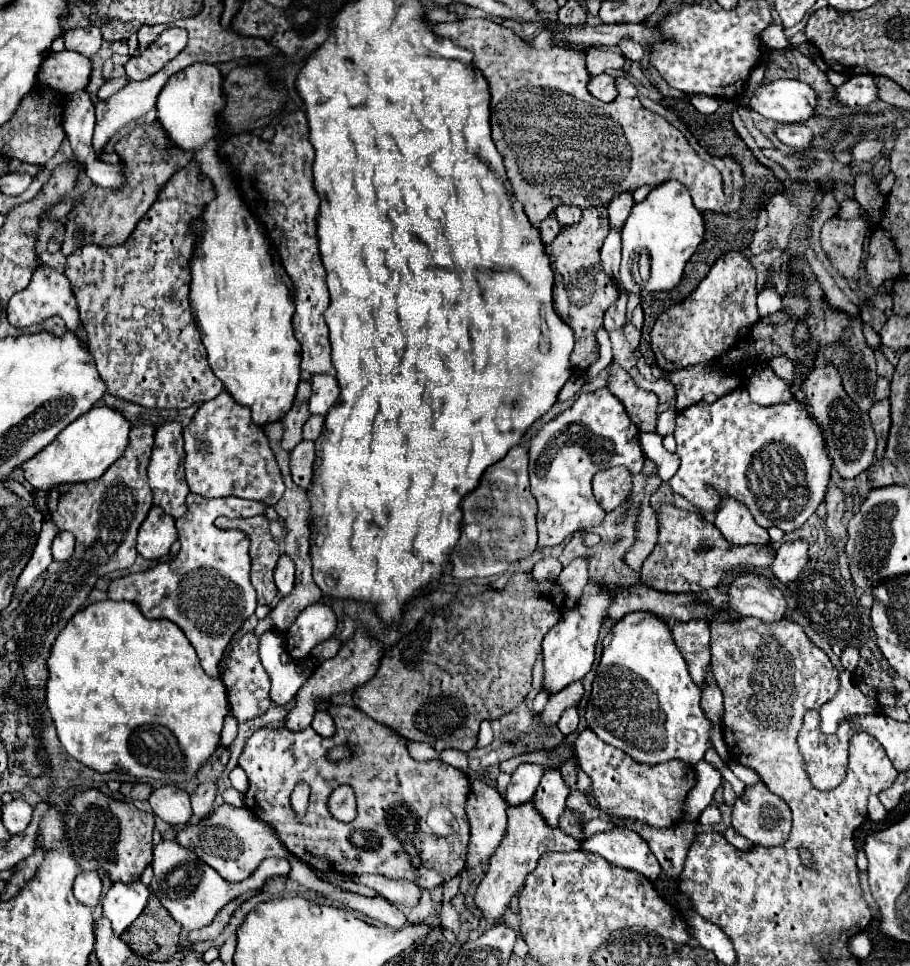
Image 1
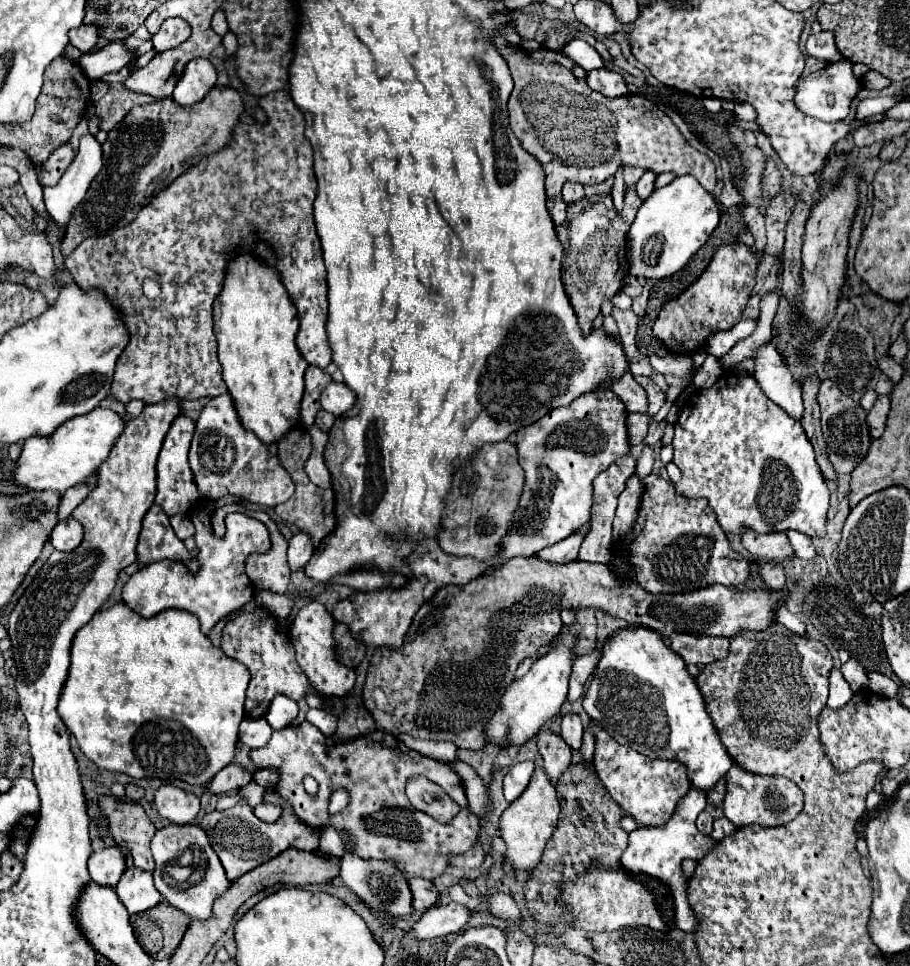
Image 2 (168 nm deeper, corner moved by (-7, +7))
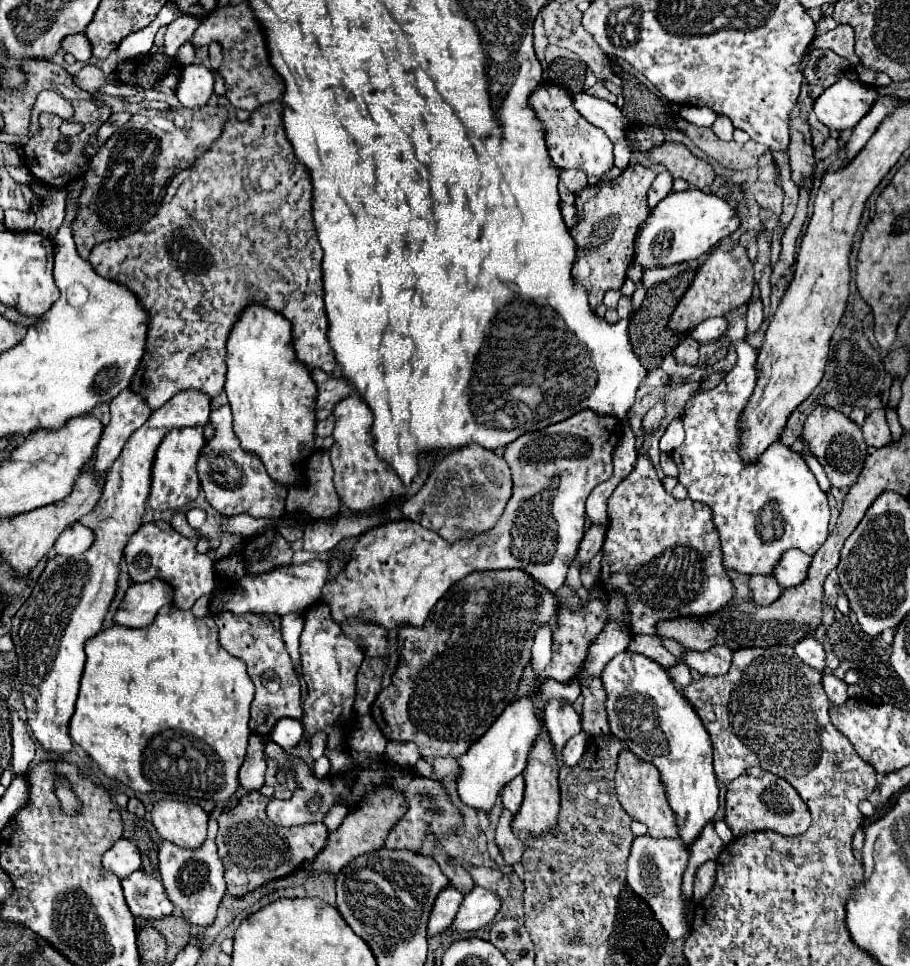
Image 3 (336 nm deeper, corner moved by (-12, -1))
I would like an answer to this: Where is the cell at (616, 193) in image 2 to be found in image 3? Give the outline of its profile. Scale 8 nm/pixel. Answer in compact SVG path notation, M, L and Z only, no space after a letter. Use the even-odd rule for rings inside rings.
M580 92L574 96L574 106L576 110L588 118L592 124L600 126L610 140L614 142L614 164L616 168L626 168L630 164L630 156L632 156L632 148L626 140L626 126L628 120L622 116L620 108L608 100L600 100L594 98L586 92Z

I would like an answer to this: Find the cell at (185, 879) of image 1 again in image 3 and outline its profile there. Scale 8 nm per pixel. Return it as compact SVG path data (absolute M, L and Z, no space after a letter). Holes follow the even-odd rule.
M210 818L208 822L208 836L204 840L204 844L196 850L190 848L180 848L168 840L164 840L158 848L158 870L162 876L162 886L166 890L168 900L184 914L188 916L190 924L198 924L198 926L210 926L216 918L216 908L220 904L220 900L226 894L226 880L224 880L224 866L222 860L218 858L216 852L216 832L218 832L218 824L214 818Z

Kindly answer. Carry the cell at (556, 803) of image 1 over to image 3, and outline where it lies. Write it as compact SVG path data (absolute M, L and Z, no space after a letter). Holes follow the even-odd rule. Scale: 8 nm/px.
M552 700L544 710L544 724L550 734L550 740L554 744L554 752L560 754L564 744L572 738L572 734L578 734L582 730L580 716L574 712L572 704L564 704L558 700Z

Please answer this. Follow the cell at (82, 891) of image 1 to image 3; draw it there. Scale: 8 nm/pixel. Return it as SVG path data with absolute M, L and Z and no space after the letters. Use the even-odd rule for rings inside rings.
M120 838L102 858L102 868L116 874L120 880L136 870L140 870L140 852L132 840Z

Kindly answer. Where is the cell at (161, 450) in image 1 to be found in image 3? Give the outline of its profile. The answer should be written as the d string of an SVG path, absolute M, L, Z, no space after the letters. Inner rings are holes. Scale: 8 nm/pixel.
M192 426L192 428L174 428L168 432L168 436L162 440L156 458L154 458L154 468L152 468L152 490L148 498L148 506L152 510L186 510L198 496L200 492L200 482L196 474L196 460L198 454L204 446L204 434L202 426Z

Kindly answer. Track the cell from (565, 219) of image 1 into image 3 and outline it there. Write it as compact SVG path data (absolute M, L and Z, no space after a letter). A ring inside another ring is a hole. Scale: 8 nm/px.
M562 170L562 172L560 172L560 180L564 182L564 186L566 186L572 194L578 194L578 192L584 190L586 184L588 184L586 174L580 172L580 170Z

